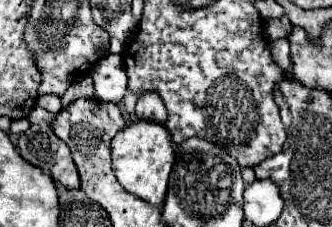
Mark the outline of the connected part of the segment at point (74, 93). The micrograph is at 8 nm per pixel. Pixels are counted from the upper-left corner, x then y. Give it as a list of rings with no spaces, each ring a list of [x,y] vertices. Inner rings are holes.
[[[89,74],[77,78],[77,82],[73,82],[69,86],[69,90],[63,94],[63,106],[69,106],[69,102],[75,102],[77,98],[95,98],[95,90],[93,90],[93,80],[89,78]]]

